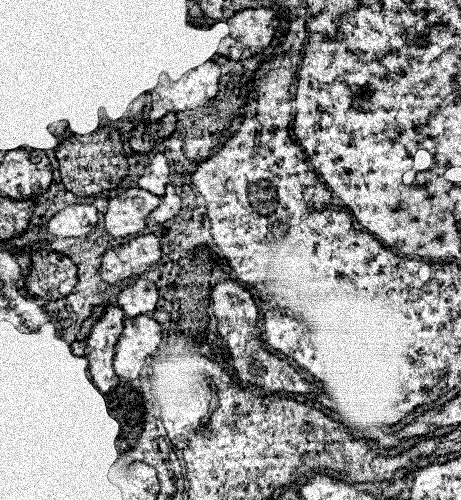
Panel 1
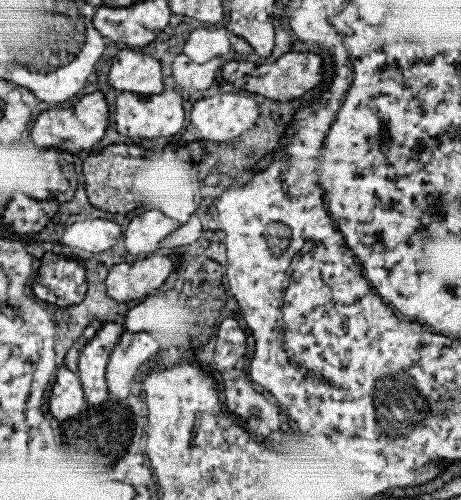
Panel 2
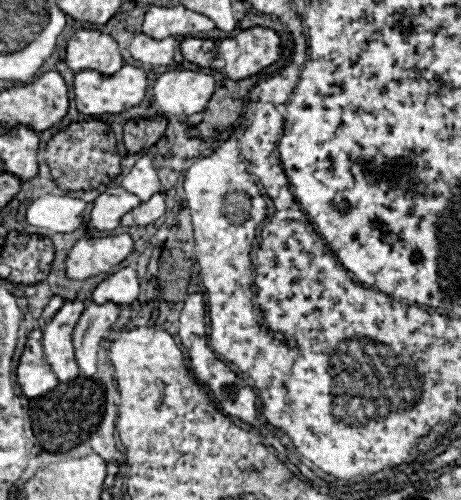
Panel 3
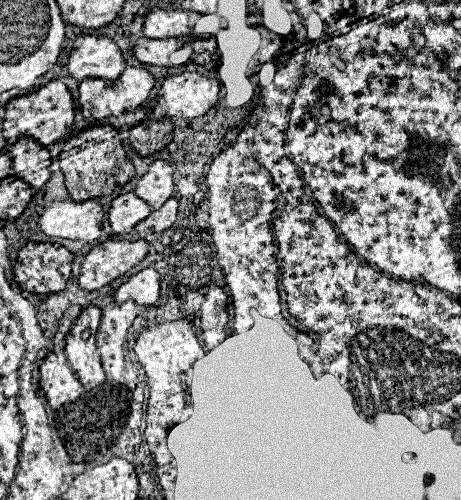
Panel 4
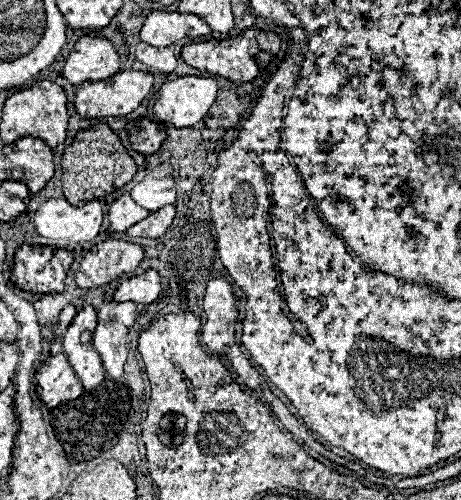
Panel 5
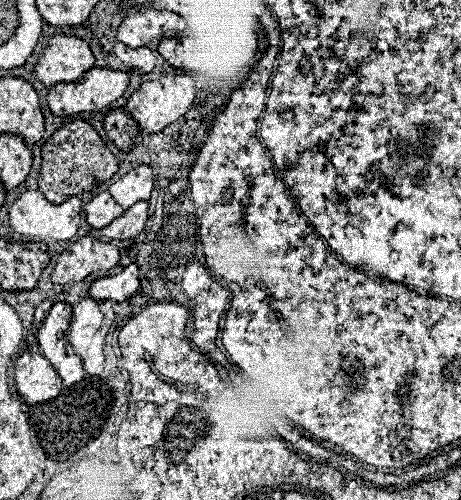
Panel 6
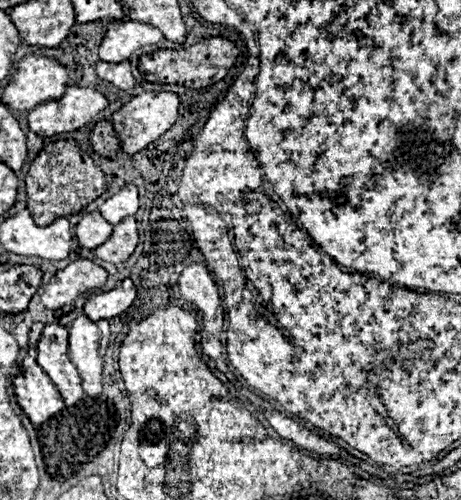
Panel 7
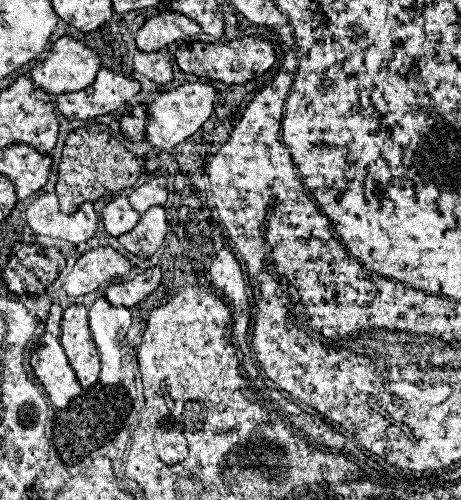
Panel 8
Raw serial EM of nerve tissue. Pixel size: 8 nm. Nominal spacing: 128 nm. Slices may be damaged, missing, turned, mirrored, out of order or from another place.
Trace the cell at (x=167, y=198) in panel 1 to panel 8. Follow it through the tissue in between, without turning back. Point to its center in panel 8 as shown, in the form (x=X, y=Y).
(x=148, y=237)

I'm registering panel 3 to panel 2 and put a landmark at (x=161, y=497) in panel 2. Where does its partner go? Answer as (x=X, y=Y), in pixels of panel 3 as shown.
(x=133, y=472)

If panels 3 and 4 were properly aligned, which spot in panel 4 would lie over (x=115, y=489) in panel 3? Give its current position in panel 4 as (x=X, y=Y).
(x=149, y=492)

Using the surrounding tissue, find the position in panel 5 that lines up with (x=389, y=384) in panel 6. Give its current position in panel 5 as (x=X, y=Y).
(x=410, y=388)

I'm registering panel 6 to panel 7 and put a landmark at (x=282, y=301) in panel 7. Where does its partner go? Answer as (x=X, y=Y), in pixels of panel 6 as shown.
(x=285, y=295)

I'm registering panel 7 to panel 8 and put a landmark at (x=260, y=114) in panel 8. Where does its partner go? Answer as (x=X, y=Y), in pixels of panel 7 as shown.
(x=224, y=119)

